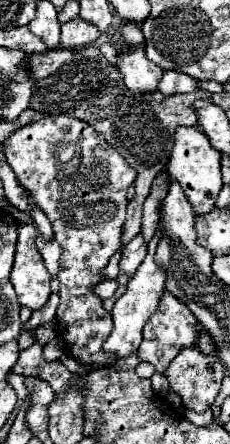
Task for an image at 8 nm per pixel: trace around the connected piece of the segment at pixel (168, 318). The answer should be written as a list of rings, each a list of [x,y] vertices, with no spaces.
[[[165,292],[155,314],[147,320],[143,328],[143,342],[139,346],[139,358],[143,362],[153,364],[157,372],[163,373],[163,370],[169,366],[169,362],[179,354],[181,348],[195,346],[197,336],[199,336],[197,328],[199,328],[199,322],[197,318],[193,318],[193,312],[183,302],[179,302],[173,294]]]

